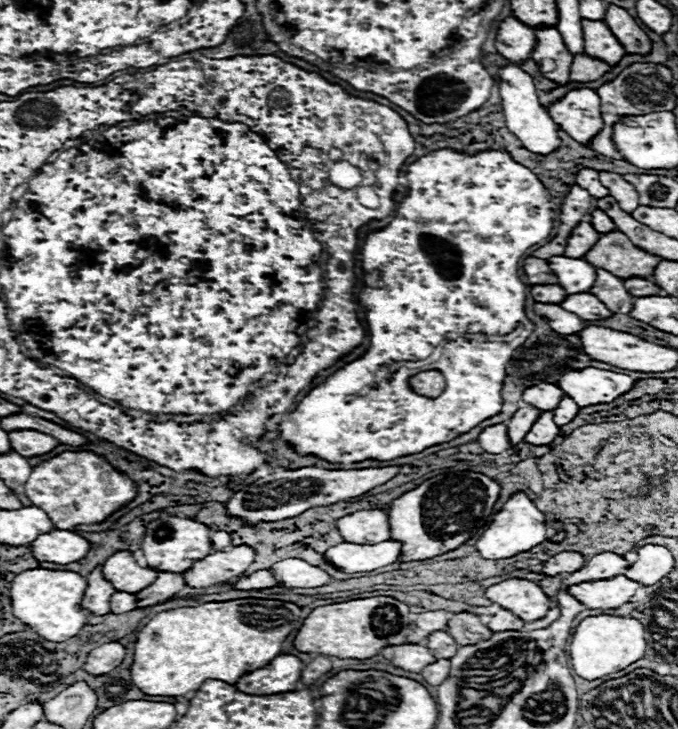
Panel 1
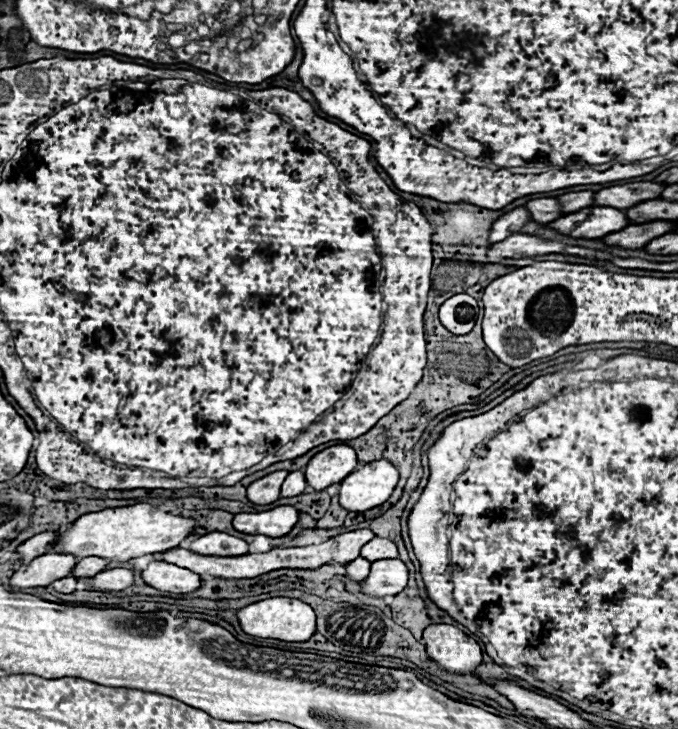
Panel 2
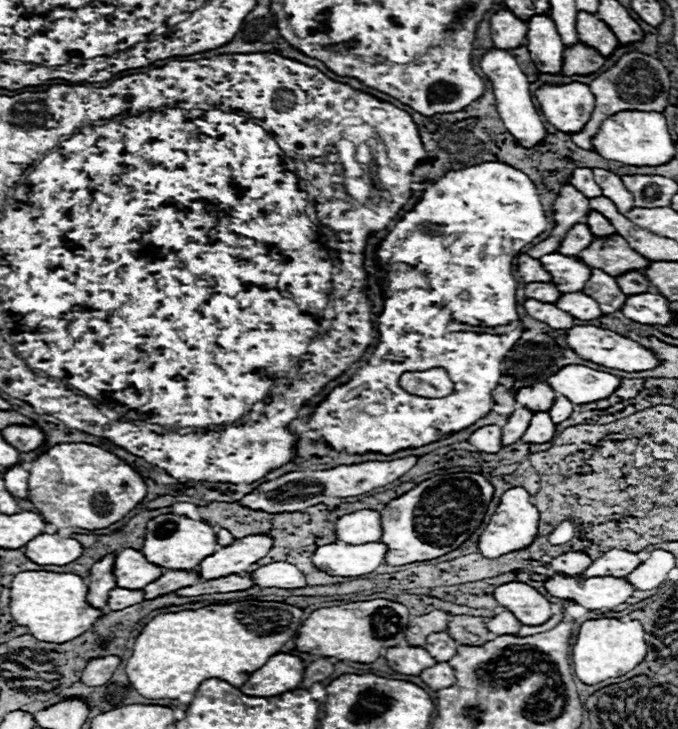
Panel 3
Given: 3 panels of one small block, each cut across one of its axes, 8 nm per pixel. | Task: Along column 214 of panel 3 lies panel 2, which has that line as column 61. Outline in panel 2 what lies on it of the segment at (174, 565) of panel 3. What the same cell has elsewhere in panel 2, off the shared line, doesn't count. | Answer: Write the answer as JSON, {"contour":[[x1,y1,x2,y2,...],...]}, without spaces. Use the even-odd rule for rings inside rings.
{"contour":[[152,504,106,508,100,512,90,512,80,516,70,530,58,536,58,542,54,542,52,552,74,552,78,560,86,556,102,556,116,562,126,562,132,558,158,554,180,546,188,536,194,534,196,526,198,526,196,520,176,516,164,510,152,510]]}

